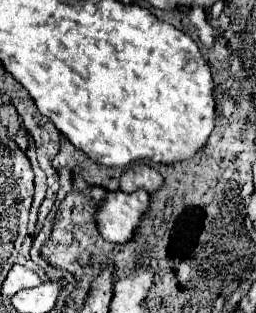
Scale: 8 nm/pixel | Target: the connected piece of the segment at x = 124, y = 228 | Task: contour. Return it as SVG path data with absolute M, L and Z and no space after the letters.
M121 190L109 192L103 206L97 208L97 228L105 240L125 244L135 238L143 216L149 212L149 194L137 190L125 194Z

